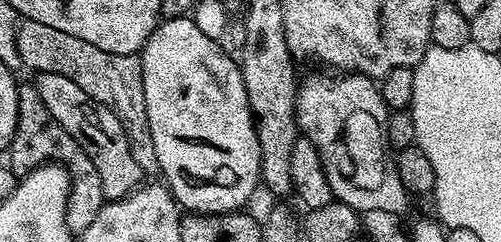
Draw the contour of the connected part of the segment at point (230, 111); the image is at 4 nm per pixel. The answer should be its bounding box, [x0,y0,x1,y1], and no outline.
[141,17,261,216]

